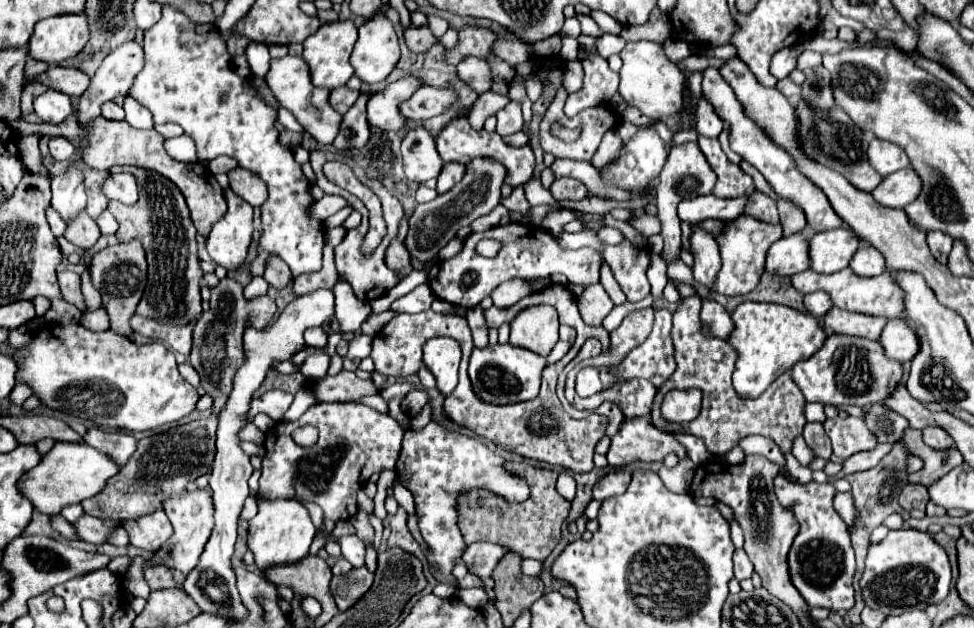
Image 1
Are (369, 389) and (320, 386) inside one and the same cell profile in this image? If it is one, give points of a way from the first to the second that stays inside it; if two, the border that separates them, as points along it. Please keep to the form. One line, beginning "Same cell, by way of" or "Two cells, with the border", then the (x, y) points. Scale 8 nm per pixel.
Same cell, by way of (326, 382)

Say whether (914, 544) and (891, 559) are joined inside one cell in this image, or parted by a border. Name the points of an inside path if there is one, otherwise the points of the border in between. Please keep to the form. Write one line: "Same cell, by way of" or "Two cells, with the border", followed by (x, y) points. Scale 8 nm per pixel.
Same cell, by way of (903, 552)

